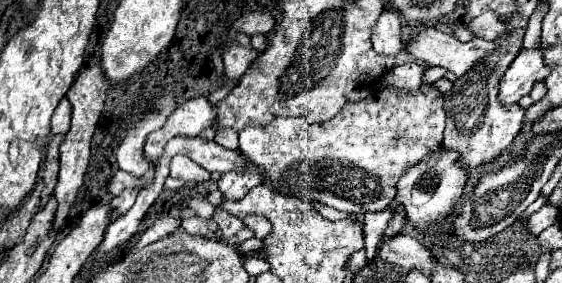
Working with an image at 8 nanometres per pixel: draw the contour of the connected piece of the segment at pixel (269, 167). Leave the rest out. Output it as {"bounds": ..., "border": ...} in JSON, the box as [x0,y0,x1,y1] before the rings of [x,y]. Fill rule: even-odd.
{"bounds":[239,86,443,214],"border":[[[435,86],[417,92],[383,88],[363,100],[347,102],[343,110],[327,122],[309,124],[305,118],[277,118],[265,128],[245,128],[239,132],[239,150],[249,156],[249,160],[263,166],[269,174],[271,186],[285,196],[293,194],[305,200],[317,200],[349,214],[381,212],[393,204],[397,180],[429,152],[437,152],[437,148],[441,148],[443,124],[443,98]]]}

